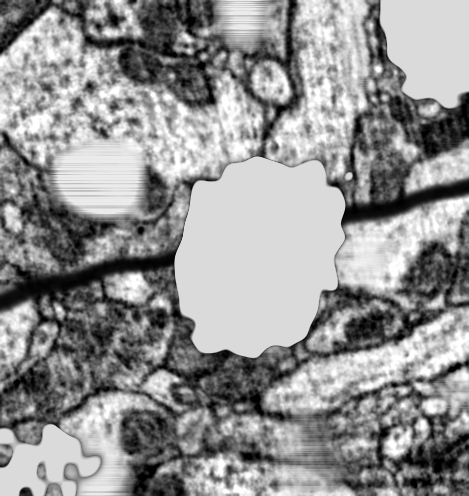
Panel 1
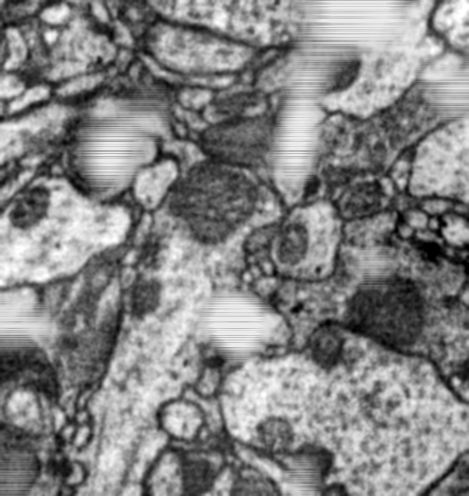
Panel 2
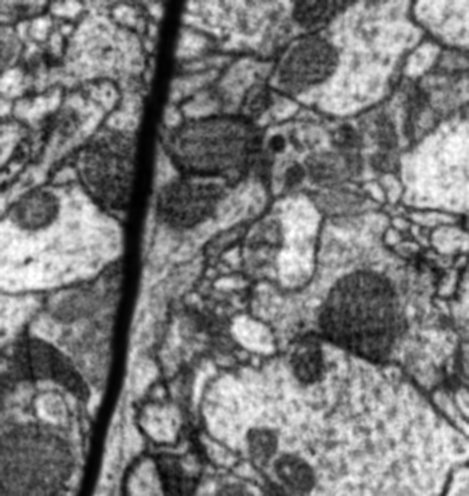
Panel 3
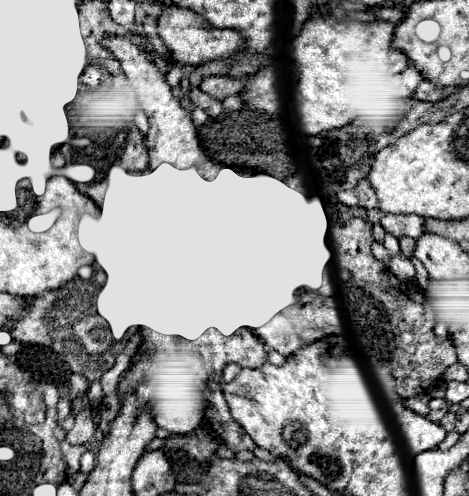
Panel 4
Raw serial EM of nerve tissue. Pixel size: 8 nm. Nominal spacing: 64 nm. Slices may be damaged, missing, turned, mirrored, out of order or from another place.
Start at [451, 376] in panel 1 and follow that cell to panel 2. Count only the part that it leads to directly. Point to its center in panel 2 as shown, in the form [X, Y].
[5, 86]

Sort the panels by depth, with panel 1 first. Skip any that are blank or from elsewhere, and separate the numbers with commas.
1, 2, 3, 4

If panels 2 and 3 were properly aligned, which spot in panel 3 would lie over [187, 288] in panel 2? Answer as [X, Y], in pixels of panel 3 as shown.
[148, 284]

